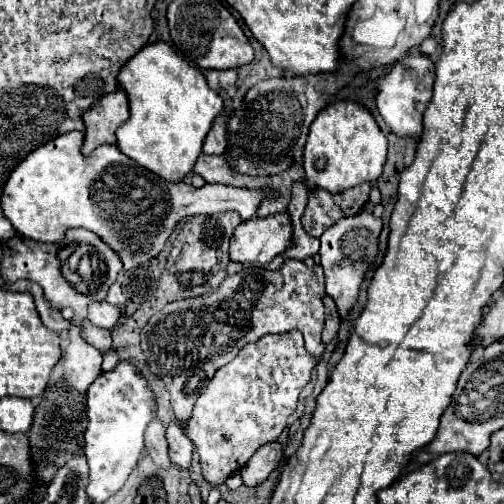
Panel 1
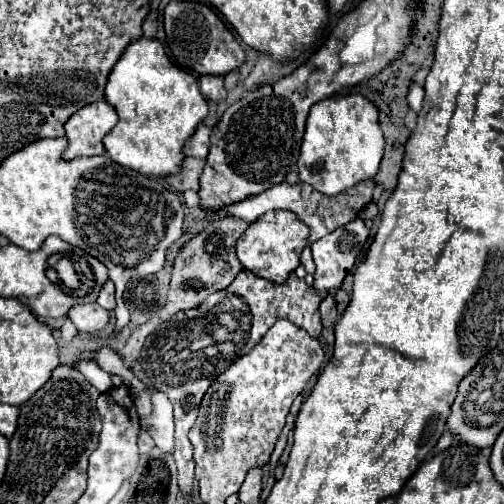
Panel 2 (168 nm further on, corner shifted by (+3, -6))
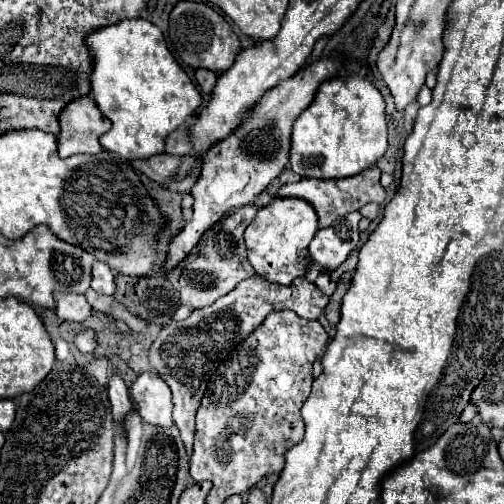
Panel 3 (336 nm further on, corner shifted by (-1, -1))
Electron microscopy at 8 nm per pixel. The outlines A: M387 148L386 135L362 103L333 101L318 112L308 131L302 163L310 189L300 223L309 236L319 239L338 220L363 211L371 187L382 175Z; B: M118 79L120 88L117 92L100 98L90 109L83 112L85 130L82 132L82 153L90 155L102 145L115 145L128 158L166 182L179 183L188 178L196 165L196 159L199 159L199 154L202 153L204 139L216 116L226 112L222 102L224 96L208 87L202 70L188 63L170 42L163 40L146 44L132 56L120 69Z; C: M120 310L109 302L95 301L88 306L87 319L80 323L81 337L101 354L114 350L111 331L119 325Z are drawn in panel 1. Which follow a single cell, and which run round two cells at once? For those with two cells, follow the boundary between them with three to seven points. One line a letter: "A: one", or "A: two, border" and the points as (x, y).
A: two, border (372, 185), (369, 182), (362, 182), (337, 193), (314, 186), (310, 188)
B: two, border (120, 87), (127, 97), (129, 115), (114, 132), (115, 144)
C: two, border (87, 318), (94, 325), (111, 330)

